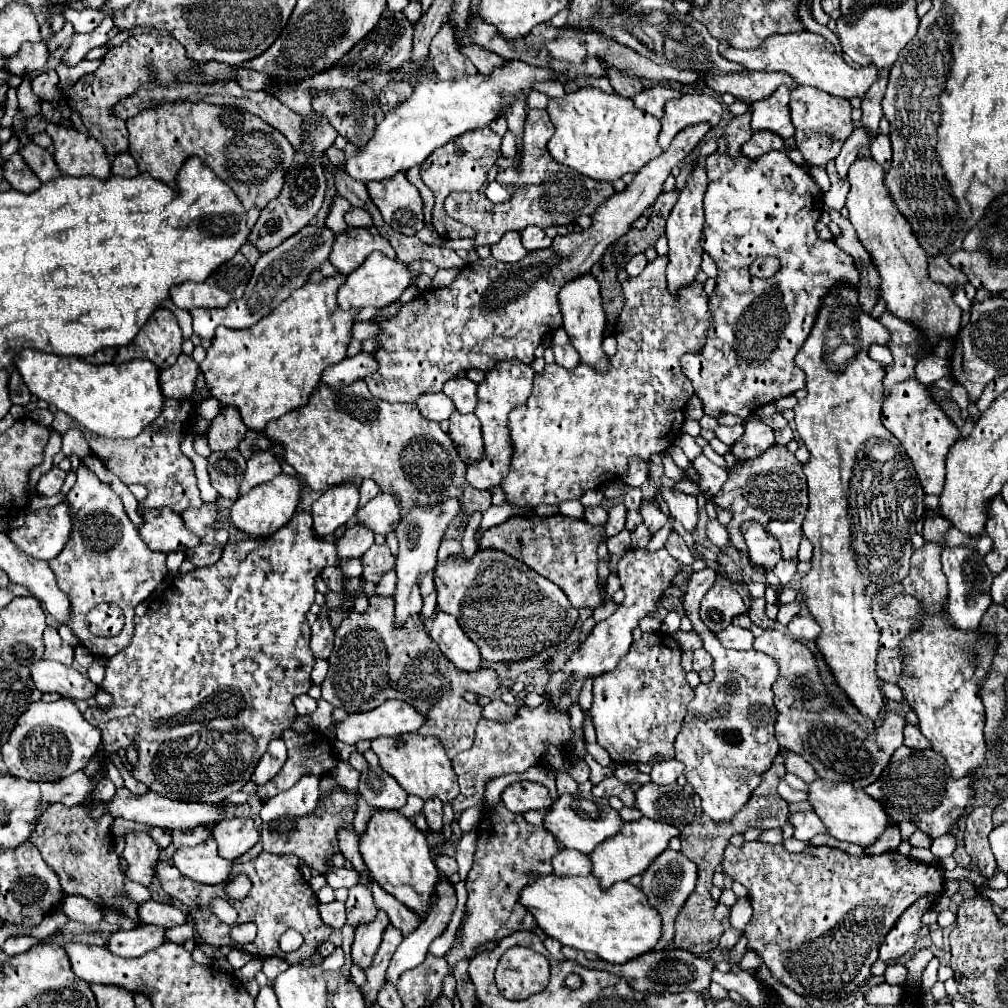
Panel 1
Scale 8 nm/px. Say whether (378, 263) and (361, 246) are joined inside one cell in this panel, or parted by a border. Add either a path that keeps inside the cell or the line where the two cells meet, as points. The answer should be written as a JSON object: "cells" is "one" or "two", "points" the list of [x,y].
{"cells":"two","points":[[346,276],[355,271],[357,267],[360,267],[373,251],[382,251],[387,257],[396,259]]}

